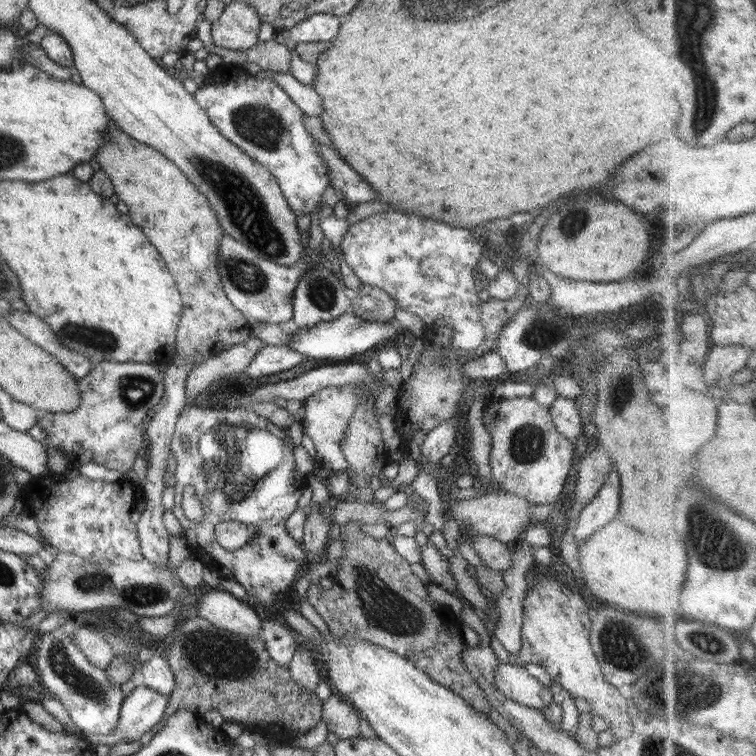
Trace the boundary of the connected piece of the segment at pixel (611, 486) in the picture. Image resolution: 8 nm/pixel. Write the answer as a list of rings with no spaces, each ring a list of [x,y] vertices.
[[[615,466],[608,473],[598,494],[582,509],[578,521],[571,525],[578,546],[582,538],[594,534],[598,528],[614,521],[618,514],[618,506],[620,506],[620,481]]]

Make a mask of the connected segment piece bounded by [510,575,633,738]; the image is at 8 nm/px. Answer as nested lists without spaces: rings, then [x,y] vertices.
[[[542,576],[530,584],[531,588],[526,592],[523,601],[522,618],[523,624],[521,629],[521,649],[518,658],[512,658],[510,664],[526,666],[527,664],[538,664],[543,666],[552,680],[562,685],[562,688],[570,693],[572,698],[581,698],[588,701],[592,706],[591,714],[597,714],[605,718],[609,723],[609,731],[616,738],[628,738],[631,735],[633,724],[629,714],[631,700],[624,690],[618,690],[613,684],[610,684],[601,671],[598,657],[594,654],[591,647],[590,628],[592,627],[591,618],[593,615],[588,602],[579,594],[574,594],[566,586],[558,584],[552,579],[552,576]]]

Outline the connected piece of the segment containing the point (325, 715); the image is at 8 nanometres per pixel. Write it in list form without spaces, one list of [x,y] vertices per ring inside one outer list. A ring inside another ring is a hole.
[[[333,695],[323,702],[321,720],[339,739],[360,737],[360,718],[359,712],[348,702],[342,701],[338,695]]]

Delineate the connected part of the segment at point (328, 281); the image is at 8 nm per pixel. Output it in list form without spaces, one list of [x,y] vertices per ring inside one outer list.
[[[318,263],[298,279],[293,292],[293,320],[298,329],[307,329],[334,320],[352,310],[350,292],[330,267]]]

